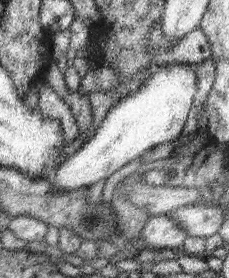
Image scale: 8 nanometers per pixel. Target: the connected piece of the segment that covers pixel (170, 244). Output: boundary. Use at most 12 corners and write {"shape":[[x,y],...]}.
{"shape":[[170,215],[152,216],[146,247],[179,251],[188,231]]}

